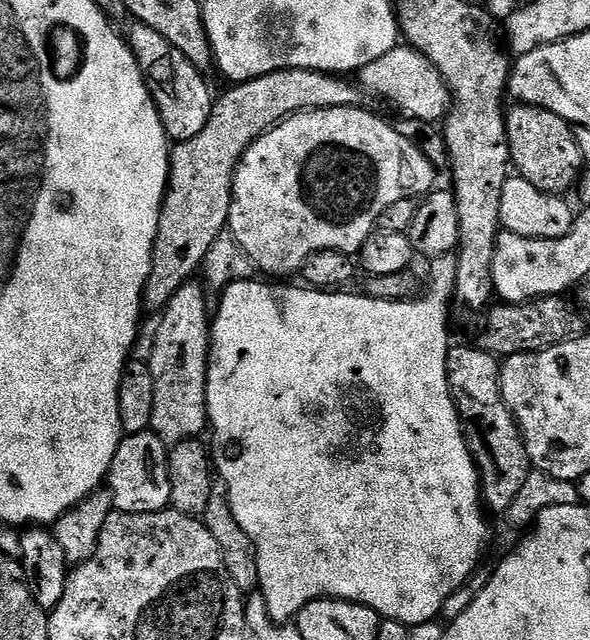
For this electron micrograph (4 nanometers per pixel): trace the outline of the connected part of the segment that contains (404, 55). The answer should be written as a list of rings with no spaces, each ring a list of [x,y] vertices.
[[[405,44],[394,46],[392,52],[384,52],[384,56],[380,56],[380,60],[372,60],[372,64],[364,64],[364,68],[357,71],[356,82],[367,95],[375,94],[391,102],[407,118],[438,124],[445,119],[452,105],[450,89],[438,69],[418,50]]]

